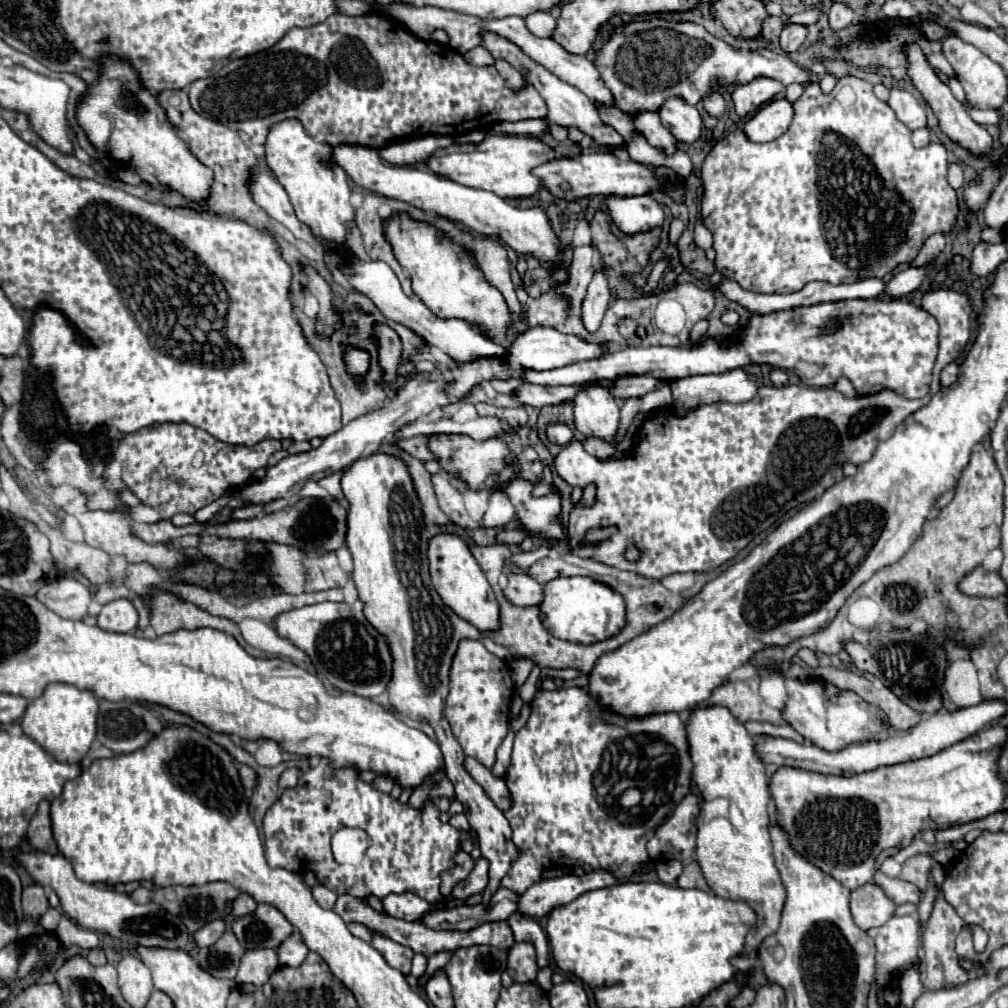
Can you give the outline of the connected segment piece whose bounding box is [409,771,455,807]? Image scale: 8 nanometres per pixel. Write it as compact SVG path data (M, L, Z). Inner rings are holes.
M435 771L433 775L429 775L419 787L415 787L415 791L413 791L413 795L411 795L411 799L409 799L409 805L413 805L413 807L421 807L425 801L427 801L427 797L449 797L451 801L455 799L453 797L453 785L451 785L451 781L447 779L447 775L445 775L445 771Z

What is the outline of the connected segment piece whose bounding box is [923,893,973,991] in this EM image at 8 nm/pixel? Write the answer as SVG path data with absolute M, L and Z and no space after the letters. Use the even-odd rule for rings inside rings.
M939 893L935 905L933 905L933 913L929 917L927 923L927 931L923 935L923 955L925 955L925 987L929 991L933 989L941 989L941 987L955 987L961 985L965 981L969 981L973 977L971 971L965 971L961 967L961 959L955 953L955 939L959 935L959 931L963 929L965 921L953 911L953 907L943 899L943 895Z

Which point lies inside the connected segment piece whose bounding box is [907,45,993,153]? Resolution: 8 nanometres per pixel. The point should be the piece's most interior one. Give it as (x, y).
(955, 123)

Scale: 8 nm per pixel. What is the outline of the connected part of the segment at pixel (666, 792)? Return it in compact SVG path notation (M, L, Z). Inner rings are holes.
M561 687L555 691L537 691L535 699L531 703L531 715L527 719L527 725L521 731L517 731L517 735L515 735L513 757L511 757L507 777L505 777L507 789L511 793L511 809L505 811L505 817L511 825L513 843L519 849L519 857L511 863L509 873L501 879L501 887L521 893L527 887L531 887L533 883L541 881L543 871L551 865L581 865L581 867L585 867L585 871L593 871L593 869L601 867L601 869L613 871L613 875L617 875L617 879L627 881L631 877L631 873L635 873L637 867L641 867L641 863L649 861L645 845L653 837L653 831L673 813L677 803L689 791L691 769L693 769L693 765L691 765L691 759L687 753L685 723L681 721L679 713L653 713L653 715L645 715L645 717L623 717L619 713L613 713L609 707L601 705L595 697L591 697L589 689L585 689L585 687Z

